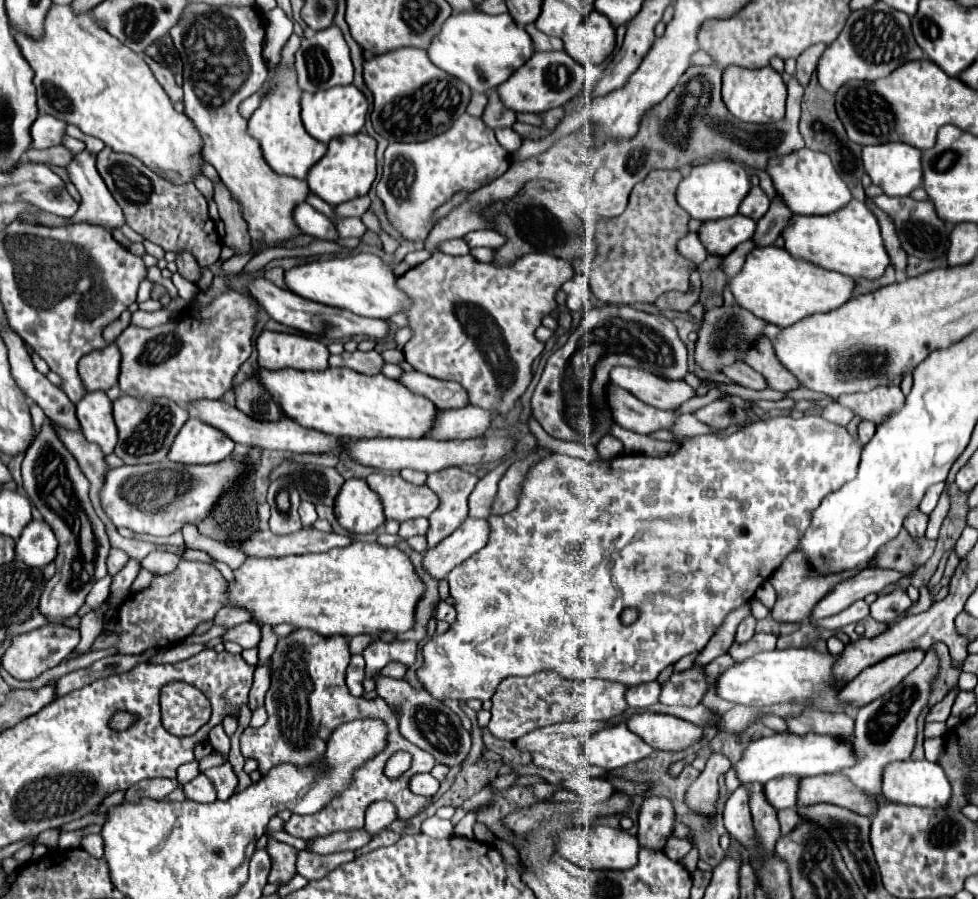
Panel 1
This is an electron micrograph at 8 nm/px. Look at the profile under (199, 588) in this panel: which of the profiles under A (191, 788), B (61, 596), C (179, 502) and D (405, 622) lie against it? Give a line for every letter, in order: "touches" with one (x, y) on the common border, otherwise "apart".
A: apart
B: apart
C: apart
D: touches (223, 591)

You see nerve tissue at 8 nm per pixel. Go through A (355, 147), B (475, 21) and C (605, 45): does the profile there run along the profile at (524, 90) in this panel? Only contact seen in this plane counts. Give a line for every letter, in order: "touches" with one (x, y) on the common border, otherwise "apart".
A: apart
B: touches (515, 71)
C: touches (571, 57)

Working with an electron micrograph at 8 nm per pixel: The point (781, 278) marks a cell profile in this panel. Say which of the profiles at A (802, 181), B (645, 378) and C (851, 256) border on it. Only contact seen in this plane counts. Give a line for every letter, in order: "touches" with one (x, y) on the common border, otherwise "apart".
A: apart
B: apart
C: touches (817, 264)

